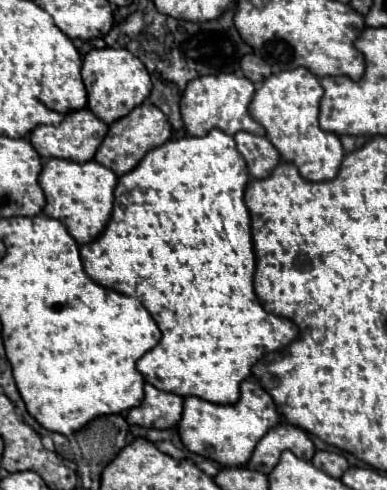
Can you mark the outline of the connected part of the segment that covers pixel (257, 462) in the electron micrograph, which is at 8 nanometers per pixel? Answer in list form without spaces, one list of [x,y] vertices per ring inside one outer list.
[[[281,424],[277,428],[269,430],[259,440],[259,444],[249,460],[249,468],[269,474],[277,466],[277,462],[285,450],[293,450],[293,454],[297,454],[297,458],[305,458],[305,460],[311,460],[315,454],[315,446],[305,430],[291,426],[291,424]]]

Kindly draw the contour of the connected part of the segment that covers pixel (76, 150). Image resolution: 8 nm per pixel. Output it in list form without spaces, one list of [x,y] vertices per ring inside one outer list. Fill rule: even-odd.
[[[83,108],[77,112],[69,112],[63,118],[63,122],[57,126],[37,126],[29,136],[29,142],[33,144],[37,154],[45,160],[47,158],[65,158],[65,160],[73,160],[73,162],[89,162],[89,160],[93,160],[107,130],[109,130],[109,126],[105,122],[101,122],[89,108]]]

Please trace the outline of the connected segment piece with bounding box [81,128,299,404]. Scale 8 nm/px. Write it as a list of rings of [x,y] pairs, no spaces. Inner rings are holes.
[[[215,128],[203,138],[185,136],[185,138],[179,138],[179,140],[169,140],[169,142],[149,150],[149,154],[145,154],[145,158],[137,164],[137,168],[133,168],[129,174],[123,174],[119,178],[119,184],[117,184],[117,190],[115,190],[113,214],[111,214],[111,220],[109,220],[105,232],[97,240],[81,246],[81,260],[83,260],[83,268],[89,274],[89,278],[93,282],[109,288],[109,290],[115,290],[115,292],[121,292],[125,296],[133,296],[133,298],[141,300],[143,306],[153,316],[153,320],[157,322],[163,338],[159,340],[159,344],[153,350],[149,350],[137,362],[137,370],[143,374],[145,382],[153,384],[155,388],[159,388],[163,392],[175,392],[183,398],[197,396],[197,398],[203,398],[207,402],[213,402],[213,404],[233,404],[233,402],[239,400],[239,394],[241,394],[239,386],[241,386],[243,380],[247,380],[251,376],[251,368],[265,354],[283,350],[285,346],[289,346],[293,340],[299,338],[299,328],[297,328],[295,322],[291,322],[289,318],[265,312],[263,306],[259,304],[257,296],[255,296],[255,290],[253,290],[255,252],[253,252],[253,240],[251,240],[249,210],[247,210],[245,200],[243,200],[247,182],[249,182],[249,170],[247,170],[243,156],[235,148],[233,136]]]

